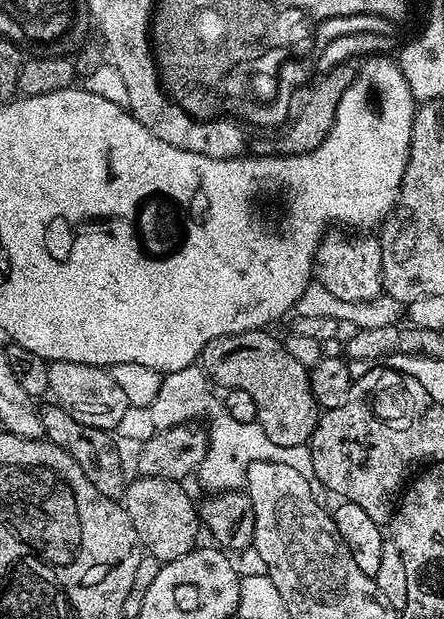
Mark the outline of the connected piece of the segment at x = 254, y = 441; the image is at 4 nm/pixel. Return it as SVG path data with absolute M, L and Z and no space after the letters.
M202 365L186 366L163 378L159 394L150 407L157 430L186 426L196 420L203 420L199 418L207 414L208 420L211 421L211 426L209 425L207 430L207 454L197 471L197 479L199 478L200 484L207 489L207 492L242 491L247 480L248 468L255 462L269 460L289 464L289 468L297 468L297 472L301 472L301 476L309 480L311 491L317 501L321 503L328 501L329 491L325 488L325 484L321 484L321 480L317 480L317 472L313 472L313 456L307 446L273 444L273 440L265 436L258 421L240 424L239 421L233 420L233 416L227 414L227 409L221 404L217 394L215 398L214 392L216 393Z

